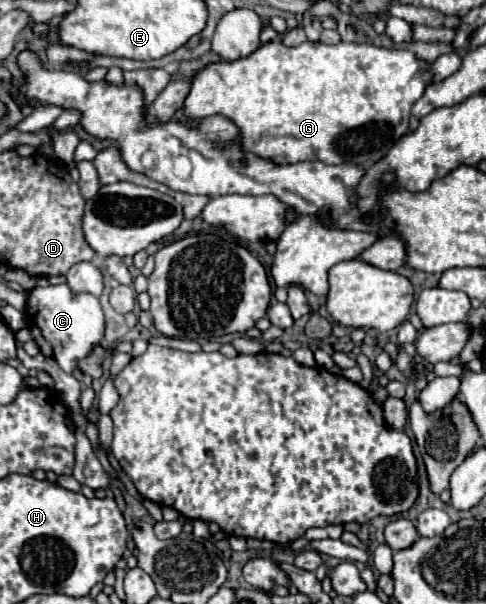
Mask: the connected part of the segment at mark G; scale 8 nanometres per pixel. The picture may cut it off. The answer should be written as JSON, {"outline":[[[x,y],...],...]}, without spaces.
{"outline":[[[273,40],[267,42],[263,46],[259,46],[251,56],[247,58],[239,58],[235,62],[221,62],[221,64],[211,64],[205,70],[197,72],[193,76],[193,86],[189,96],[185,98],[185,114],[191,120],[199,120],[199,118],[207,118],[213,114],[221,114],[229,120],[233,120],[239,130],[241,130],[241,146],[249,152],[255,152],[261,158],[269,158],[275,160],[277,164],[291,164],[291,162],[301,162],[301,160],[321,160],[325,164],[357,164],[357,166],[371,166],[375,162],[379,162],[379,158],[385,158],[387,152],[391,150],[391,146],[395,146],[395,142],[409,130],[409,118],[411,118],[411,108],[413,104],[423,96],[425,88],[433,84],[433,70],[431,70],[431,62],[423,62],[421,58],[417,58],[415,54],[411,54],[409,50],[401,48],[379,48],[373,44],[347,44],[347,42],[339,42],[339,44],[323,44],[323,42],[303,42],[301,46],[295,48],[287,48],[283,46],[281,40]]]}

